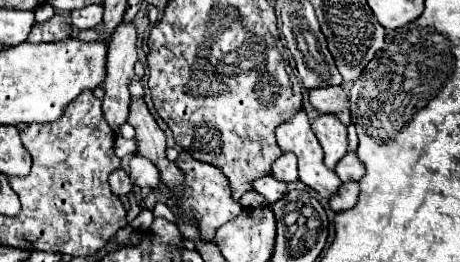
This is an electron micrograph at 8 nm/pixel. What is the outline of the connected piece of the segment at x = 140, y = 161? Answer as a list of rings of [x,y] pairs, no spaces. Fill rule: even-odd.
[[[135,153],[135,155],[131,157],[129,167],[131,167],[129,177],[131,177],[133,185],[137,185],[137,187],[141,187],[141,189],[143,189],[143,187],[151,187],[151,189],[153,189],[153,187],[157,187],[157,185],[161,183],[157,167],[155,167],[149,159],[141,157],[139,153]]]

